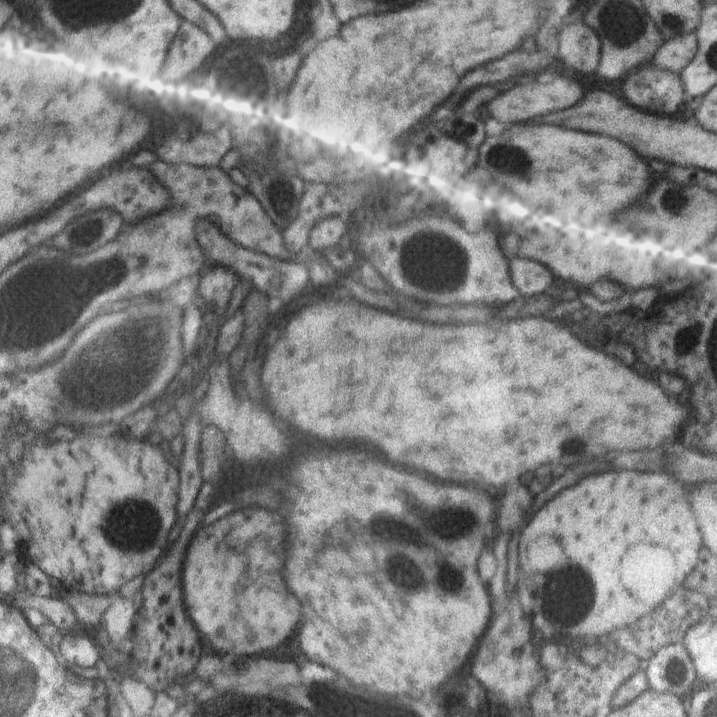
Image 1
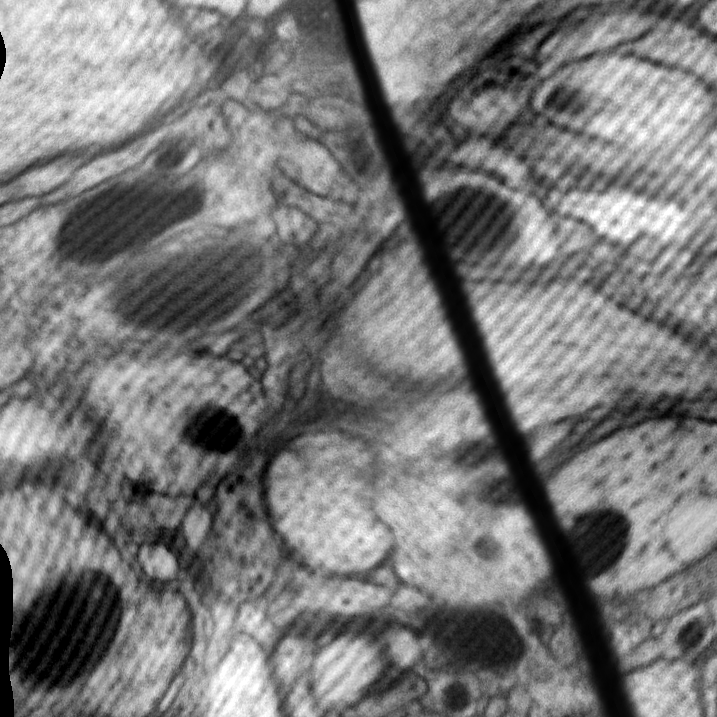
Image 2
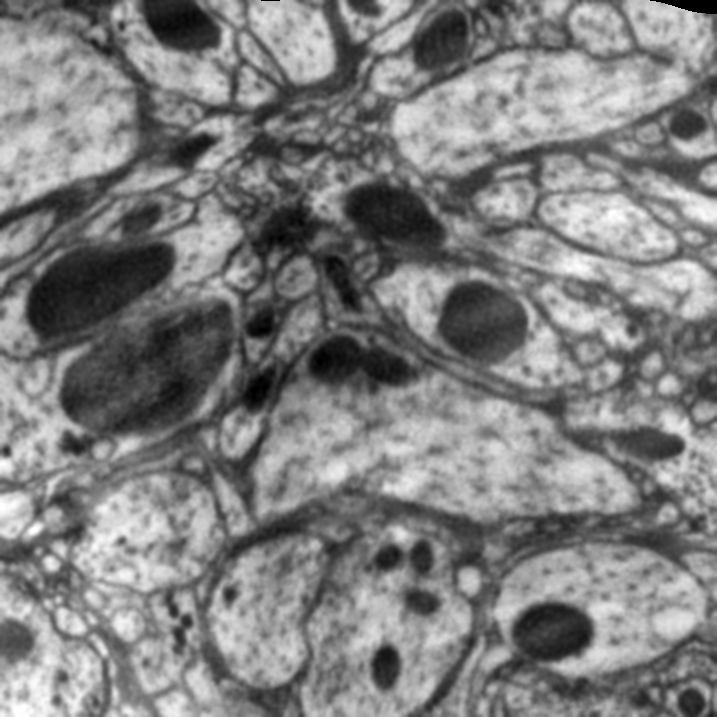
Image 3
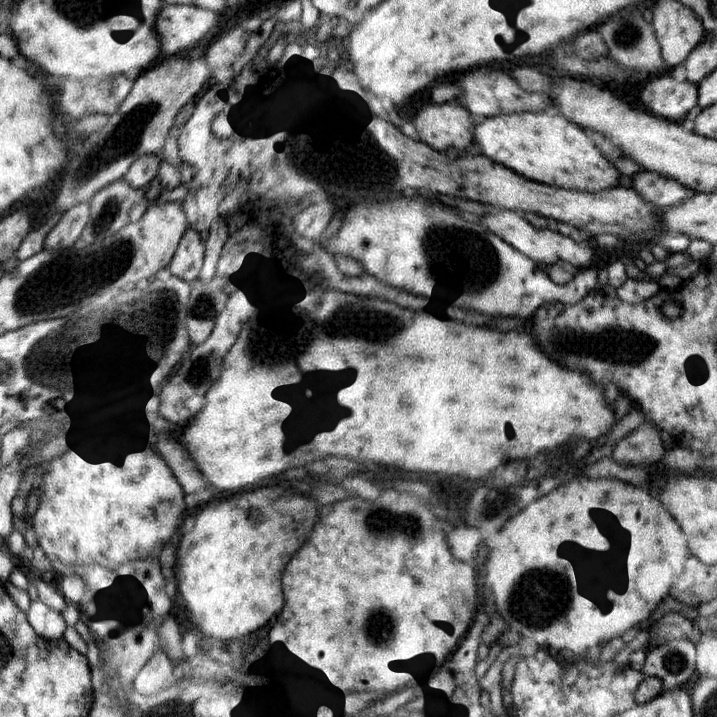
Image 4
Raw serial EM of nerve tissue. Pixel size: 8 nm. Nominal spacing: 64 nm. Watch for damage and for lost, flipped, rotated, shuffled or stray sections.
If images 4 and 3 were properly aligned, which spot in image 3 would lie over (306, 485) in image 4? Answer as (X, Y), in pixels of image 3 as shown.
(331, 526)

